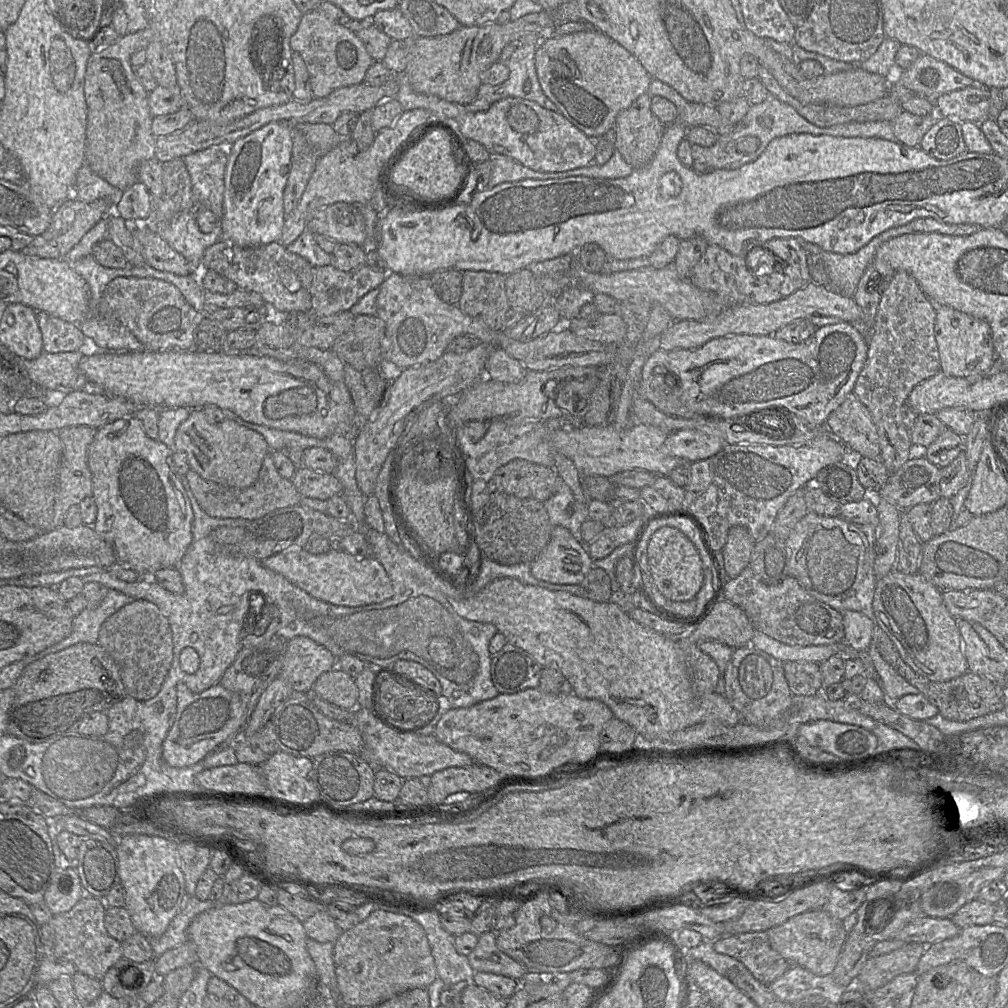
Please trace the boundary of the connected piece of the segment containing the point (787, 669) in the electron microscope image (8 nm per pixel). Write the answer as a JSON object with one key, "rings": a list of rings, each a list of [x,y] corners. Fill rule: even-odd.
{"rings":[[[783,662],[784,675],[793,696],[809,696],[823,691],[820,663]]]}

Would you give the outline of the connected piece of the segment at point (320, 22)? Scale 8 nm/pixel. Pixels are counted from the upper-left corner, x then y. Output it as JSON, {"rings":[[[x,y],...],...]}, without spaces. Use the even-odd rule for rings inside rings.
{"rings":[[[319,9],[303,14],[297,31],[290,38],[290,46],[302,56],[306,64],[315,98],[323,98],[341,87],[363,83],[367,70],[375,62],[356,33],[331,20]]]}

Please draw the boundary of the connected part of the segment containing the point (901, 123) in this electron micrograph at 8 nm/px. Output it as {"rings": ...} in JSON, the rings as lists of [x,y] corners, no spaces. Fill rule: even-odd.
{"rings":[[[903,110],[891,121],[891,125],[897,142],[908,147],[920,147],[923,136],[938,118],[936,112],[918,116]]]}

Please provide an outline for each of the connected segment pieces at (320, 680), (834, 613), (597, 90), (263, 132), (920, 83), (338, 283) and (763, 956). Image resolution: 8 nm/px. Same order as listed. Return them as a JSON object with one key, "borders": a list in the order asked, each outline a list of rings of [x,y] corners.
{"borders":[[[[339,667],[321,674],[313,684],[311,693],[346,710],[357,707],[358,689],[355,679]]],[[[749,566],[725,584],[723,599],[741,608],[748,617],[755,632],[791,646],[843,645],[846,659],[858,658],[865,667],[867,678],[880,683],[880,678],[867,652],[857,652],[844,644],[842,613],[808,593],[798,581],[788,575],[777,585],[766,585],[758,580]]],[[[595,28],[544,38],[536,48],[534,60],[543,93],[555,104],[560,114],[590,139],[599,139],[614,128],[619,113],[640,95],[648,93],[651,82],[650,75],[629,51]]],[[[269,122],[227,147],[221,240],[242,247],[279,242],[285,221],[283,193],[292,147],[290,127],[280,122]]],[[[920,54],[907,69],[896,72],[894,80],[915,95],[931,101],[942,94],[964,89],[975,83],[946,63],[926,54]]],[[[331,264],[313,267],[313,280],[310,287],[311,311],[317,316],[329,316],[349,310],[366,293],[379,287],[387,274],[375,271],[367,265],[351,271],[341,271]]],[[[766,931],[726,935],[712,943],[713,949],[741,962],[755,979],[770,984],[791,964],[771,948]]]]}

